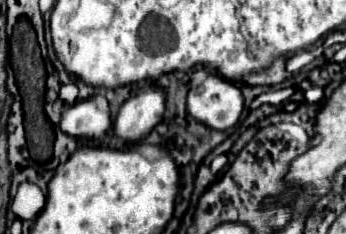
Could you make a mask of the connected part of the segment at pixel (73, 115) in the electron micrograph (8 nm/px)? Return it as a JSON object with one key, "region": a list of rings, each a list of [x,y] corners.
{"region":[[[96,98],[80,100],[70,106],[60,122],[60,130],[70,138],[86,138],[86,140],[102,140],[112,126],[110,108],[100,106]]]}

